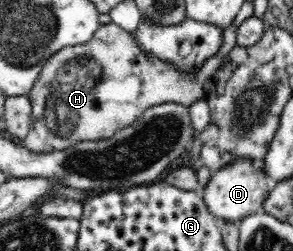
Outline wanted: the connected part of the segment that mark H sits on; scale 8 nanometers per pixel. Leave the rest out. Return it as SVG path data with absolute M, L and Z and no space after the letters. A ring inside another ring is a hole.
M113 22L101 25L91 41L78 46L66 47L43 62L41 74L27 95L31 102L33 123L29 134L24 138L26 149L34 153L47 154L65 150L81 142L111 138L126 126L133 125L147 108L165 102L183 104L188 108L201 99L205 82L219 70L231 50L238 46L236 30L231 24L227 30L223 31L223 42L221 42L217 54L205 61L203 69L197 75L189 75L189 73L177 73L173 67L165 65L165 62L159 61L157 58L147 60L144 54L145 49L139 48L133 42L133 35L135 33L127 32Z

